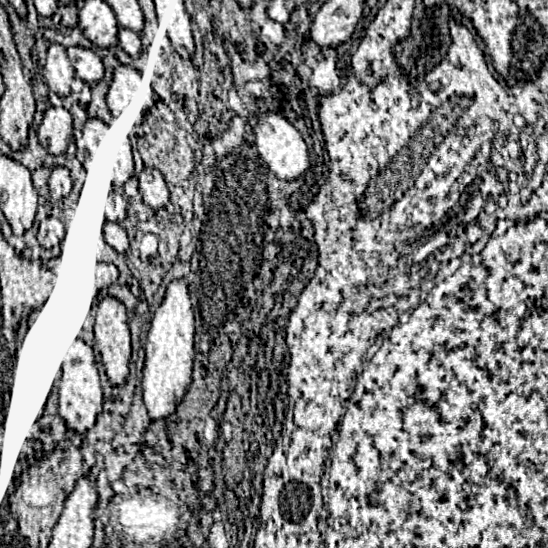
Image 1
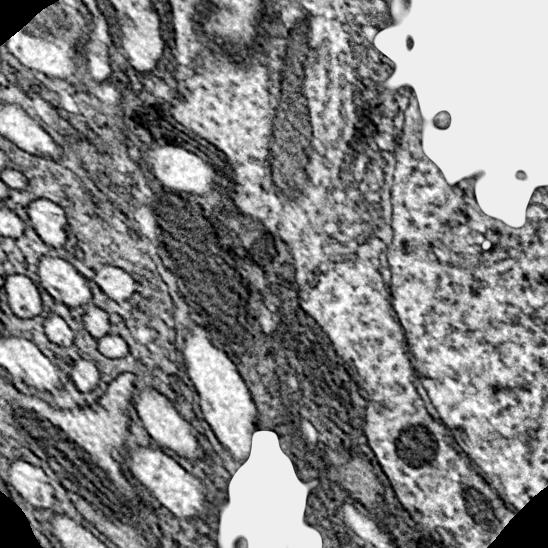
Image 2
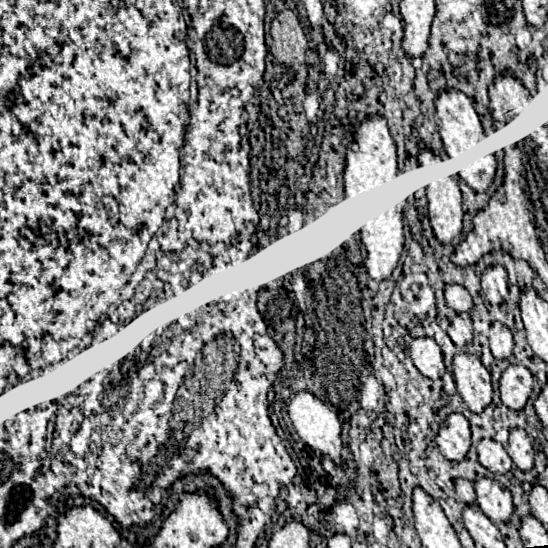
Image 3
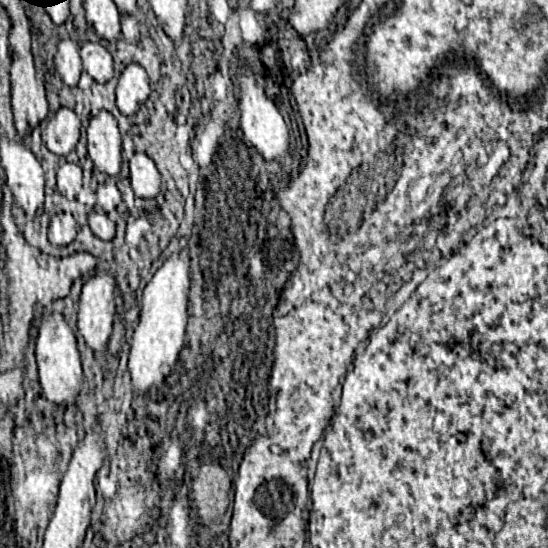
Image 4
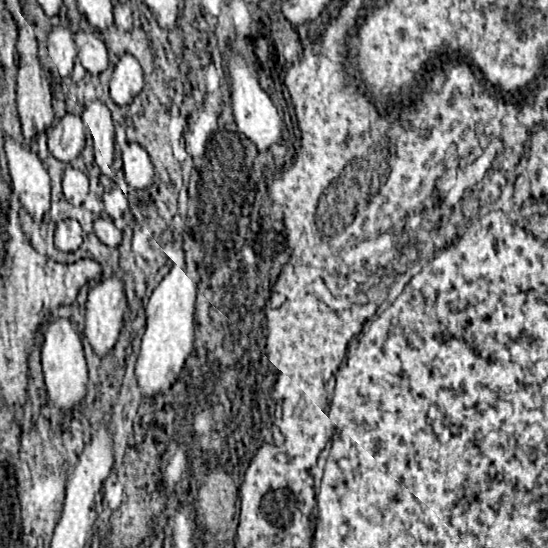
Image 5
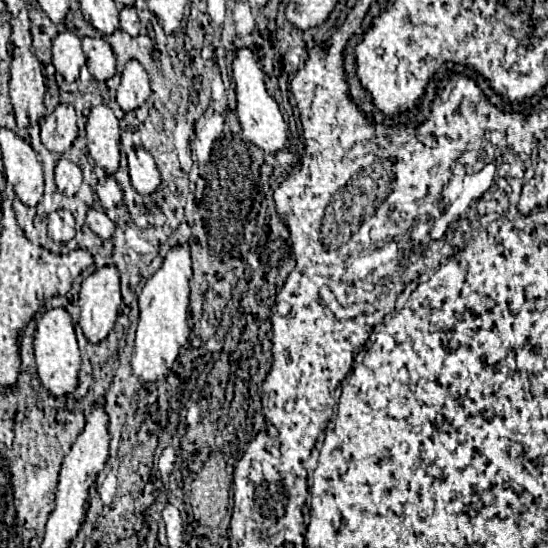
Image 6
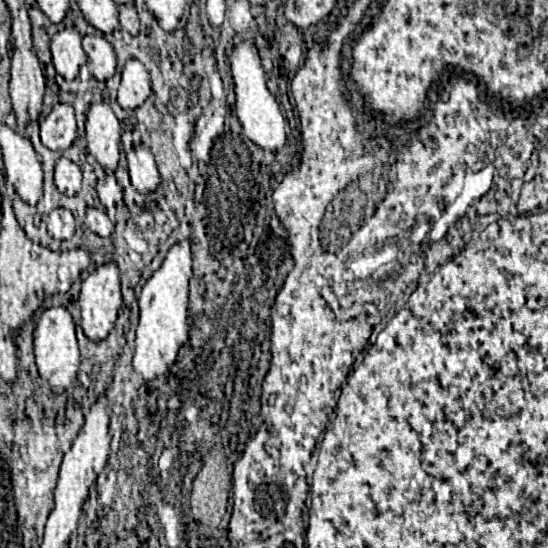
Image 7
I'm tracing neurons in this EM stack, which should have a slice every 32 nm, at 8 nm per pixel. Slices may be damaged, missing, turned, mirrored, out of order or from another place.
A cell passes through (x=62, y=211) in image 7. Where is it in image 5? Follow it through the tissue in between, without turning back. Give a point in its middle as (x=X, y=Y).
(x=68, y=232)

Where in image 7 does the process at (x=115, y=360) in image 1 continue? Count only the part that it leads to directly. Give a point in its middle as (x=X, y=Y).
(x=102, y=302)

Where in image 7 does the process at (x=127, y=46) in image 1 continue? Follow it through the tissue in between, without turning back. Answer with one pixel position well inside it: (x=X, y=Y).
(x=128, y=14)

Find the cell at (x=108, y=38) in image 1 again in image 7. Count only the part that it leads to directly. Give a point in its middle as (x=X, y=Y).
(x=98, y=7)

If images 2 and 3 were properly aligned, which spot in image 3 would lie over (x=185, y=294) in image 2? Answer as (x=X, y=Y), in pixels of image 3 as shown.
(x=369, y=310)

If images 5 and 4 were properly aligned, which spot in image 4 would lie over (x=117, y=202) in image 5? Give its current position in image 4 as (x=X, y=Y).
(x=111, y=194)

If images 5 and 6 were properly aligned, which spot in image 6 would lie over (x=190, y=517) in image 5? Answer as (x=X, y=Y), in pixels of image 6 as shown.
(x=184, y=509)

